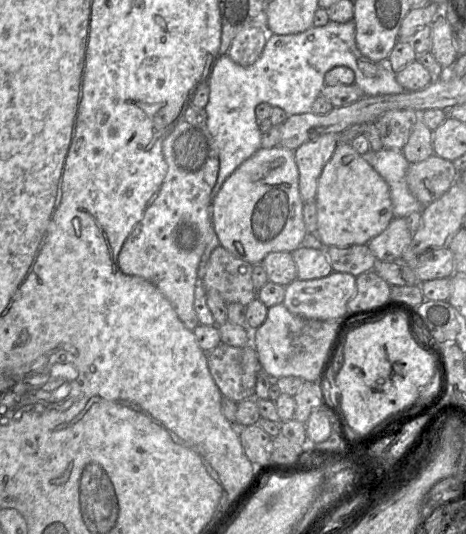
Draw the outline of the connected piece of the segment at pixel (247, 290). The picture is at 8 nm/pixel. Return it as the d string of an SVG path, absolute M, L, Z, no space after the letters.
M218 245L207 263L203 285L206 291L217 291L226 303L247 306L257 297L252 281L253 266Z

